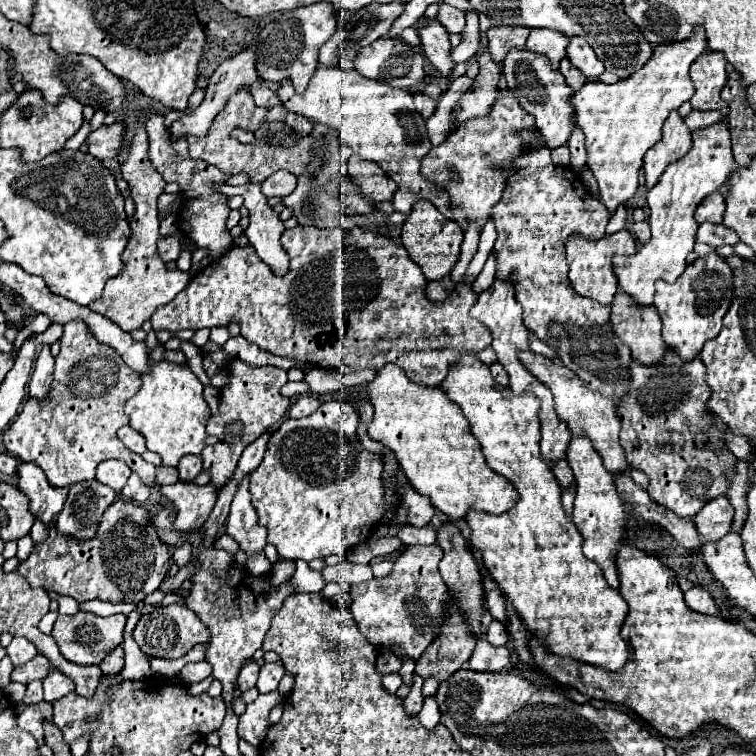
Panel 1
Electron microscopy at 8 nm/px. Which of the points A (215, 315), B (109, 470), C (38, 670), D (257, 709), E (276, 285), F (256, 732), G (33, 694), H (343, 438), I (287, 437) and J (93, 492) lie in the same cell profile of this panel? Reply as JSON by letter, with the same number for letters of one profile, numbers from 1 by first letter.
{"A":1,"B":2,"C":3,"D":4,"E":1,"F":4,"G":5,"H":6,"I":6,"J":7}

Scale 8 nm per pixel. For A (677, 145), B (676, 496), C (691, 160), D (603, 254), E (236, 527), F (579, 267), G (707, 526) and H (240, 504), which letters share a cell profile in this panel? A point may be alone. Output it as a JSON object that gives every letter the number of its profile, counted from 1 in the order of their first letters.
{"A":1,"B":2,"C":3,"D":4,"E":5,"F":4,"G":6,"H":5}

